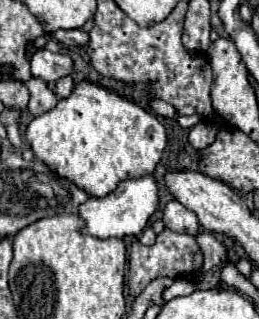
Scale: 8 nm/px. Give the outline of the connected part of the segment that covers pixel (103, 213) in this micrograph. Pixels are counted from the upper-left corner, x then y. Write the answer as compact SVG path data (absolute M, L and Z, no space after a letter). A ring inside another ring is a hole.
M152 175L140 177L140 179L128 179L118 183L116 191L110 195L96 199L90 197L86 203L78 205L78 217L84 221L84 227L80 233L108 239L108 237L130 237L130 235L140 235L142 229L146 227L148 219L158 207L158 195L156 195L156 179Z

